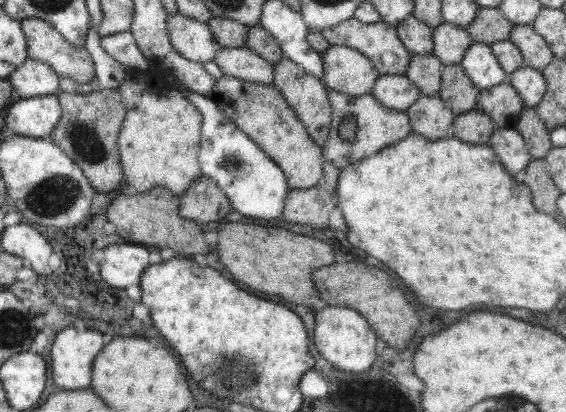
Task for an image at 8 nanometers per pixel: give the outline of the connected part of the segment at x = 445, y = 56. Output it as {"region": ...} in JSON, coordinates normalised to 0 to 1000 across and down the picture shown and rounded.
{"region":[[[783,53],[763,70],[763,131],[783,160],[813,153],[832,104],[823,70],[807,61]]]}

